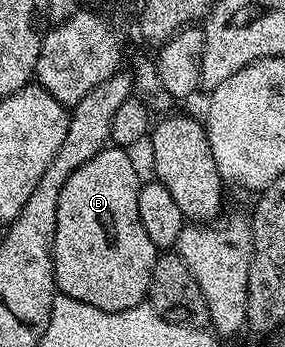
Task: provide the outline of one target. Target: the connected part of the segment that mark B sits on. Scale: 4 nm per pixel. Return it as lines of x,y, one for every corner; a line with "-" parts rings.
114,144
108,145
93,160
85,160
69,180
65,180
65,188
61,188
61,197
57,199
57,228
55,229
55,285
58,293
69,296
73,300
81,300
81,304
93,304
93,308
101,308
105,312
125,312
134,306
144,305
147,297
147,289
153,276
153,264
157,257
157,251
153,240
145,232
145,227
141,224
141,212
137,212
137,196
141,185
139,170
135,167
135,162
130,158
126,149

